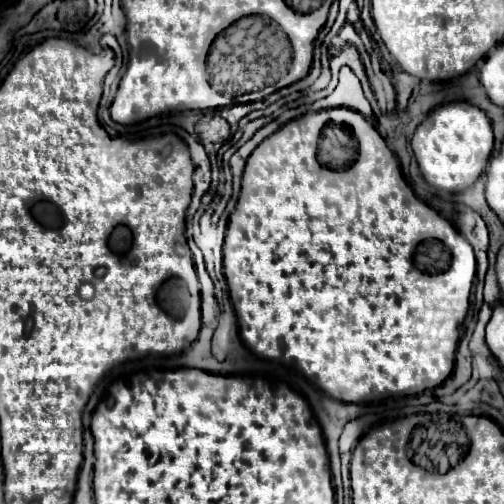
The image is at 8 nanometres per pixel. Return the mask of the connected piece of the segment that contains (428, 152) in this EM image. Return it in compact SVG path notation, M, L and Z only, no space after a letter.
M469 102L437 106L415 130L411 140L419 170L429 186L447 192L469 188L483 172L494 148L494 135L487 114Z

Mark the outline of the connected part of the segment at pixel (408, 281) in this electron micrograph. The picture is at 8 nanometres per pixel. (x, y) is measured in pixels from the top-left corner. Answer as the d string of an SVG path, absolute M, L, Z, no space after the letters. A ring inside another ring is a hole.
M329 108L329 110L319 110L319 112L309 112L309 114L305 114L305 116L301 116L301 118L295 118L295 120L291 120L291 122L287 122L287 124L285 124L285 126L283 126L283 128L279 128L279 130L277 130L277 132L273 132L273 134L271 134L271 136L267 136L267 138L265 138L265 140L263 140L263 142L261 142L261 144L259 144L259 146L257 146L257 148L255 148L255 150L253 150L253 152L251 152L251 156L249 156L249 160L247 160L247 166L245 166L245 172L243 172L243 180L241 180L241 194L239 194L239 202L237 202L237 208L235 208L235 212L233 212L233 214L231 214L231 218L229 218L229 222L227 222L227 236L225 236L225 242L223 242L223 272L225 272L225 280L227 280L227 286L229 286L229 294L231 294L231 302L233 302L233 308L235 308L235 314L237 314L237 320L239 320L239 326L241 326L241 338L243 338L243 342L245 342L245 346L247 346L247 348L249 348L249 350L251 350L251 352L257 352L257 354L261 354L261 356L265 356L265 358L283 358L283 360L293 360L293 362L295 362L295 364L297 364L297 366L299 366L299 368L301 368L301 370L303 370L303 374L305 374L305 376L307 376L307 378L315 378L315 380L317 380L317 384L319 384L319 388L321 388L321 390L323 390L323 392L325 392L325 394L327 394L327 396L331 396L331 398L335 398L335 400L341 400L341 402L351 402L351 404L359 404L359 402L363 402L363 400L365 400L365 398L367 398L367 396L369 396L369 394L373 394L373 392L379 392L379 394L385 394L385 392L405 392L405 390L415 390L415 392L423 392L423 390L427 390L427 388L435 388L435 386L439 386L439 384L441 384L441 382L443 382L443 380L445 380L445 378L447 378L447 376L449 376L449 374L451 374L451 370L453 370L453 360L455 360L455 350L457 350L457 342L459 342L459 339L460 339L460 333L459 333L459 332L460 332L460 329L461 329L461 327L462 327L462 325L463 325L463 318L465 318L465 314L467 314L467 312L468 312L468 310L469 310L469 307L470 307L470 303L469 303L469 294L471 294L471 286L473 286L473 280L475 280L475 256L473 256L473 248L471 248L471 246L469 246L469 242L467 242L467 240L465 240L465 238L463 238L463 236L461 236L461 234L459 234L459 232L457 232L457 229L456 229L456 228L455 228L455 226L453 226L453 224L452 224L452 223L451 223L451 222L450 222L450 221L449 221L449 220L447 220L447 219L446 219L446 218L445 218L445 217L444 217L444 216L443 216L443 215L442 215L442 214L441 214L441 213L439 213L439 212L438 212L438 211L436 211L436 210L435 210L435 209L433 209L433 208L432 208L432 207L430 207L430 206L429 206L429 205L428 205L428 204L426 204L426 203L425 203L425 202L424 202L424 201L422 201L422 200L421 200L421 199L420 199L420 198L419 198L419 197L417 197L417 196L416 196L416 195L415 195L415 194L413 194L413 190L411 190L411 188L409 188L409 184L407 184L407 182L405 182L405 180L403 180L403 176L401 176L401 170L399 170L399 162L397 162L397 158L395 158L395 154L393 154L393 152L391 152L391 150L389 150L389 148L387 148L387 144L385 144L385 140L383 140L383 138L381 138L381 136L379 136L379 132L377 132L377 130L375 130L375 128L373 128L373 126L371 126L371 124L369 124L369 122L367 122L367 120L365 120L365 118L363 118L363 116L359 116L359 114L357 114L357 112L351 112L351 110L349 110L349 108ZM321 124L329 124L329 126L327 126L327 128L325 128L325 134L323 134L323 140L321 140L321 144L319 144L319 158L321 158L321 162L323 162L323 164L325 164L325 166L327 166L327 168L321 168L321 164L317 164L317 136L321 136ZM341 124L343 124L343 125L346 125L346 126L347 126L347 127L349 127L349 128L350 128L350 129L351 129L351 130L352 130L352 132L353 132L353 134L354 134L354 136L355 136L355 138L356 138L356 139L357 139L357 140L359 140L359 144L361 144L361 160L357 160L357 164L353 164L353 168L349 168L349 172L329 172L329 168L335 168L335 170L339 170L339 168L347 168L347 166L349 166L349 164L351 164L351 162L353 162L353 160L355 160L355 158L357 158L357 142L355 142L355 138L353 138L353 134L351 134L351 130L349 130L349 128L345 128L345 126L341 126ZM413 262L415 262L415 266L417 266L417 268L419 268L419 270L421 270L421 272L411 272L411 270L413 270Z

